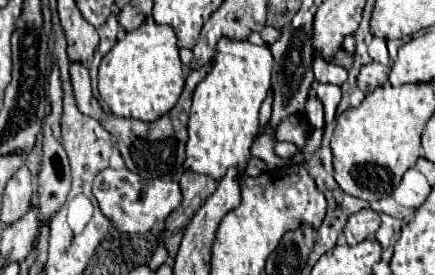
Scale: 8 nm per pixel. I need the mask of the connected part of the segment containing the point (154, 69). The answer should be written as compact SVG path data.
M148 17L138 29L126 33L124 39L120 39L112 51L108 51L108 55L104 55L98 73L98 91L114 115L156 121L176 105L184 89L182 67L176 33L172 27L158 25L152 17Z

